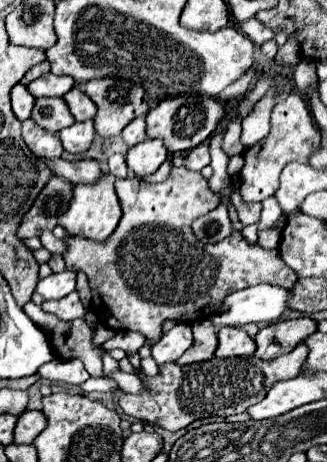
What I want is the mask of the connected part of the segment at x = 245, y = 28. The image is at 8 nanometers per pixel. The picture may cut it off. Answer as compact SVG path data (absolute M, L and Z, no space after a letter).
M248 19L248 21L240 23L240 29L242 29L244 35L248 35L254 43L260 43L260 45L262 45L264 41L274 39L274 33L268 31L268 29L264 29L264 25L260 25L256 19Z

